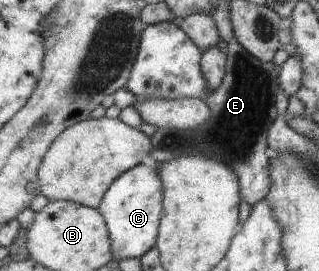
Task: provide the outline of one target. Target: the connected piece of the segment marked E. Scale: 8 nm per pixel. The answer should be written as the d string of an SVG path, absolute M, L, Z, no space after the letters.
M234 36L228 41L225 77L216 91L210 91L204 100L212 109L212 119L202 127L180 130L158 128L151 137L151 157L158 163L168 163L172 157L184 155L208 155L220 159L220 163L232 165L236 175L240 175L243 198L251 207L265 199L270 191L270 161L266 149L269 148L268 134L272 125L282 113L279 73L274 63L266 63L253 57Z

